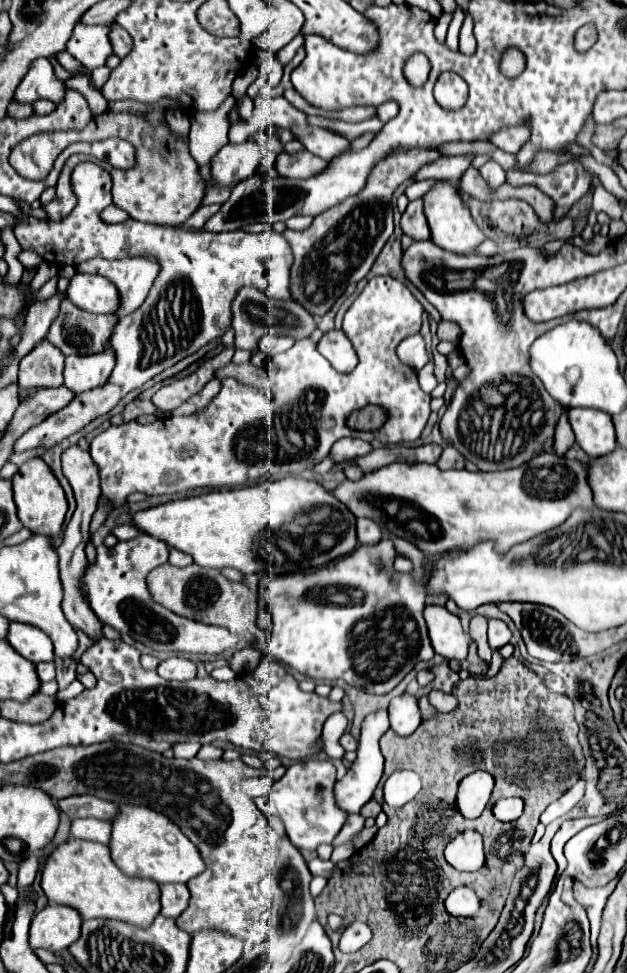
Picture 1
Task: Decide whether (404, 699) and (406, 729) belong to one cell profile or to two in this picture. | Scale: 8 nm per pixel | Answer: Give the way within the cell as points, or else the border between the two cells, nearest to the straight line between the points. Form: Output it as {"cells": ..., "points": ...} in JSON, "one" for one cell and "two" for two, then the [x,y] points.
{"cells":"one","points":[[404,714]]}

